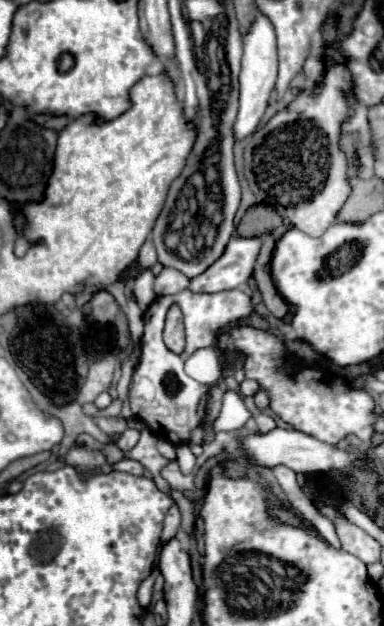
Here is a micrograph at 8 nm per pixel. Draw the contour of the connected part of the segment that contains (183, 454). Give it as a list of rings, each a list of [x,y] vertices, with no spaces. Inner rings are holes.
[[[180,444],[178,446],[178,466],[180,466],[180,472],[182,474],[190,474],[190,470],[194,468],[194,456],[188,448],[188,444]]]

